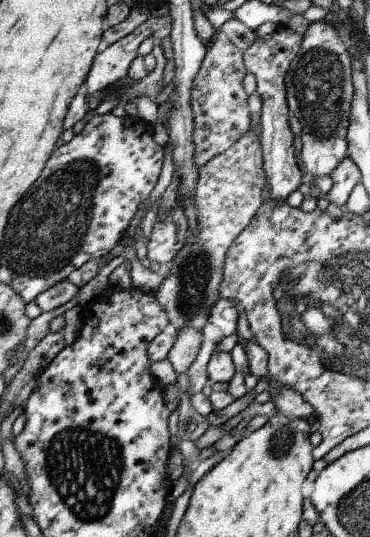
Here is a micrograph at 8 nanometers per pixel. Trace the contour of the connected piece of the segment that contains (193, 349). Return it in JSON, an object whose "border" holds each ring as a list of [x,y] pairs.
{"border":[[[185,326],[177,332],[173,348],[169,350],[168,360],[177,374],[187,371],[196,360],[202,344],[201,331],[193,326]]]}

